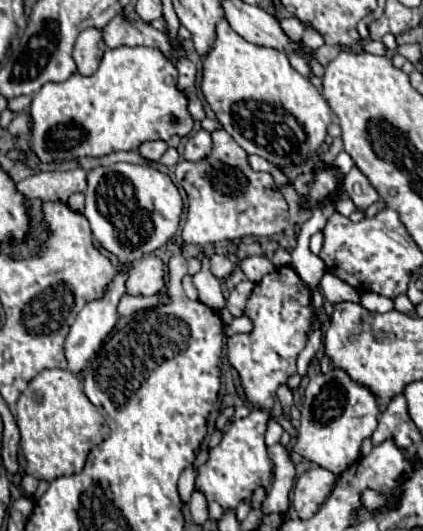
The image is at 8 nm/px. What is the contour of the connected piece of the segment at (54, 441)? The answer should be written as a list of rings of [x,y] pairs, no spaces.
[[[59,368],[41,370],[23,390],[23,394],[17,400],[17,426],[21,430],[21,450],[27,458],[27,474],[49,482],[59,476],[79,472],[87,460],[89,450],[107,436],[107,426],[103,424],[103,416],[85,396],[81,382],[69,370],[59,370]]]

